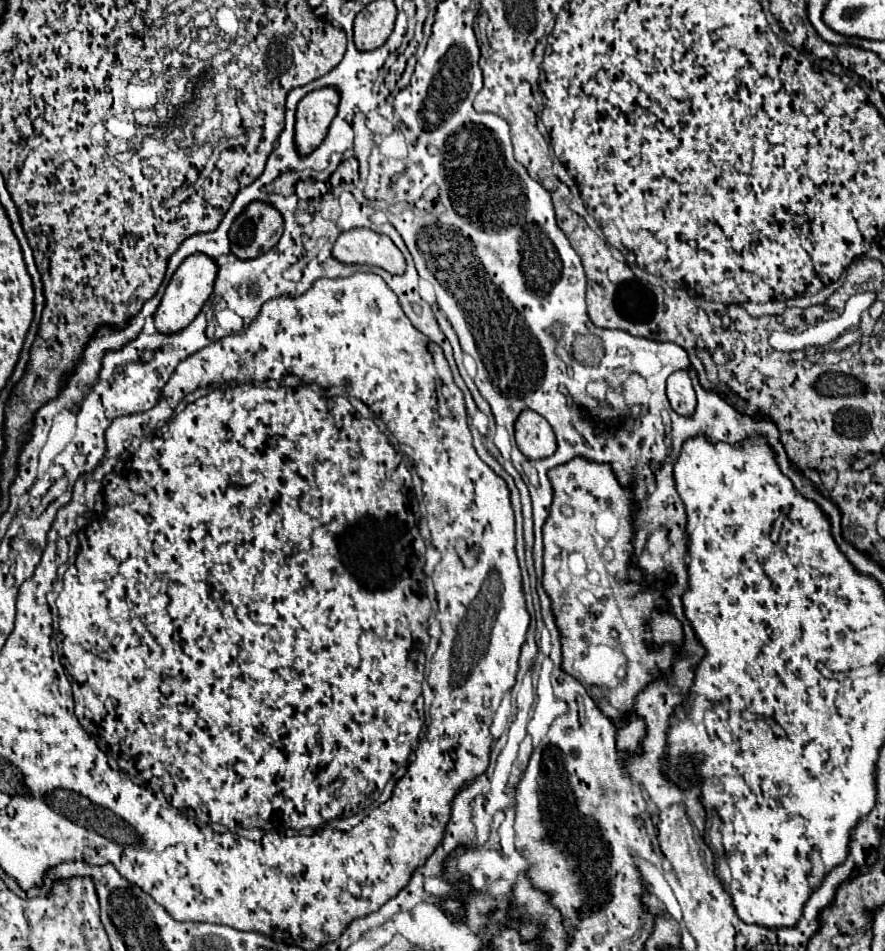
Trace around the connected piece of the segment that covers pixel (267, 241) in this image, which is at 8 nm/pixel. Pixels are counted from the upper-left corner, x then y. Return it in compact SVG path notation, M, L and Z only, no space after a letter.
M252 202L232 224L230 252L238 260L254 260L274 248L282 236L282 216L274 206Z

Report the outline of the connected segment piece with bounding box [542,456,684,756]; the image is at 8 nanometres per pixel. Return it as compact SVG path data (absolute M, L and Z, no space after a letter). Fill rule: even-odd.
M576 456L572 458L570 462L566 464L560 464L552 470L548 470L548 478L552 482L552 488L554 488L554 500L552 500L552 506L550 506L550 514L542 526L542 536L544 536L544 578L542 578L542 586L546 590L546 594L550 596L552 600L552 614L554 614L554 620L556 620L556 626L560 630L560 636L562 636L562 670L570 676L574 676L576 680L580 680L584 684L584 688L588 690L590 698L596 702L596 706L602 710L602 714L606 718L610 718L614 722L614 726L618 728L616 730L616 748L618 752L622 750L624 754L640 754L642 752L642 740L646 736L646 722L644 718L640 718L640 714L634 710L634 702L636 702L636 696L640 694L640 690L644 690L650 682L654 682L656 678L664 678L672 672L672 666L674 666L674 652L678 650L678 646L684 644L684 632L682 632L682 622L670 612L670 606L668 606L668 600L666 600L666 590L670 588L672 584L672 576L664 578L664 580L656 580L656 582L648 582L648 578L644 578L644 570L636 568L632 564L632 552L634 552L634 546L632 546L632 522L634 522L634 512L636 512L636 504L634 504L634 490L630 486L622 486L618 482L618 478L612 474L612 466L608 462L592 462L588 458L582 458L582 456ZM652 642L656 648L648 648Z

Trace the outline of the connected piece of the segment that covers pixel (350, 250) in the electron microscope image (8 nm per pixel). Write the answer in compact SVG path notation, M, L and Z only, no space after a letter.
M368 228L342 232L334 242L332 256L342 264L368 264L384 268L390 274L404 274L406 262L394 242Z

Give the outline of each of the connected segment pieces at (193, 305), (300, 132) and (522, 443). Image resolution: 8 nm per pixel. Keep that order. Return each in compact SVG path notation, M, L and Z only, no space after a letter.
M192 254L192 258L186 258L180 264L180 268L176 270L176 274L172 276L172 280L164 292L164 298L154 314L156 330L160 334L176 334L176 332L184 330L184 326L188 326L200 314L202 306L212 296L214 280L216 280L216 264L210 258L204 258L204 254Z
M332 88L314 90L298 102L294 142L300 156L312 154L326 138L328 126L336 116L338 94Z
M524 410L516 420L516 444L526 458L538 460L556 450L556 436L540 414Z

